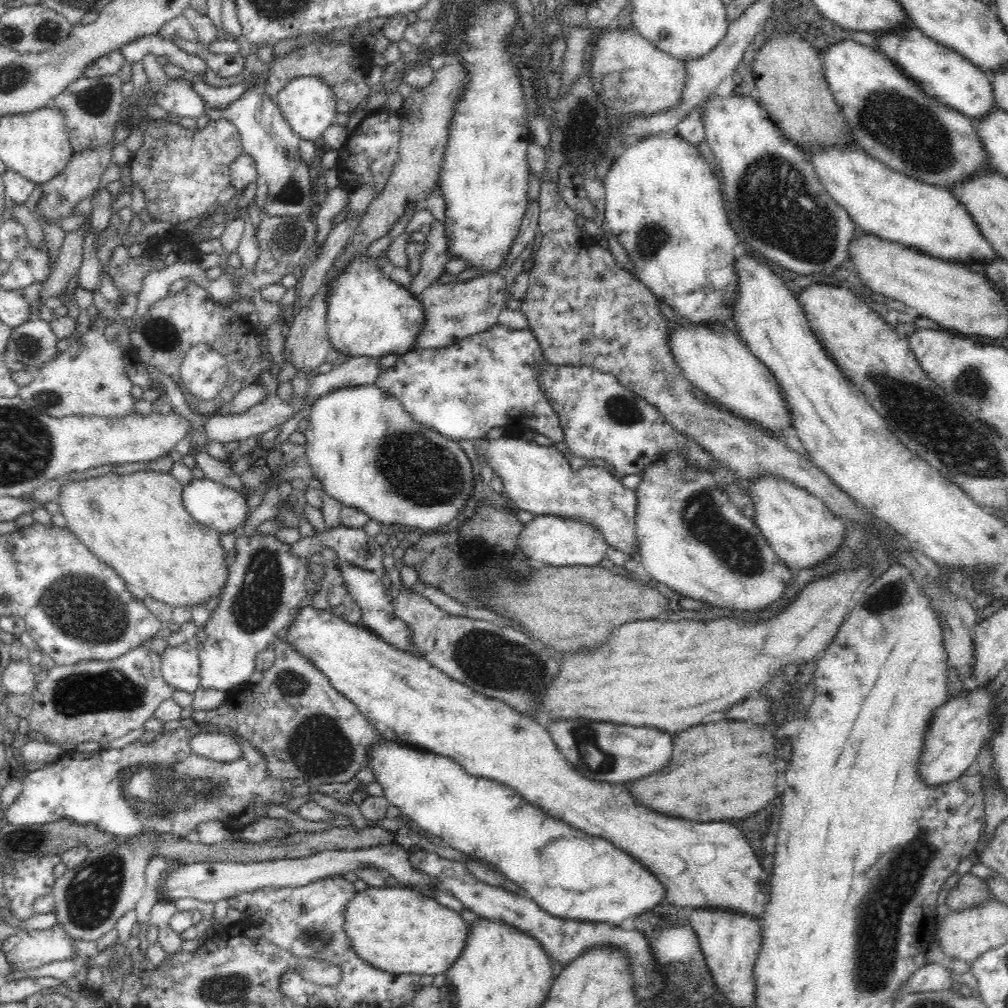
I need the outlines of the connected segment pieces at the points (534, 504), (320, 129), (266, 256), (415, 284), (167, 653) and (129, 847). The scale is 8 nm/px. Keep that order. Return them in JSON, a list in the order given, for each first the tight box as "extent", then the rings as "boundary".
[{"extent":[470,434,637,555],"boundary":[[[516,434],[496,440],[488,437],[479,440],[470,440],[479,463],[490,466],[495,476],[500,478],[504,486],[503,497],[514,511],[523,510],[534,516],[556,515],[582,519],[598,526],[608,546],[615,546],[627,555],[630,551],[637,551],[634,489],[624,488],[618,477],[596,466],[586,465],[572,471],[568,465],[568,455],[559,452],[557,446],[539,446],[535,441],[524,442]]]},{"extent":[276,75,338,141],"boundary":[[[306,75],[293,78],[279,91],[276,101],[291,129],[304,141],[318,140],[326,128],[335,122],[338,99],[332,87],[320,77]]]},{"extent":[245,213,317,290],"boundary":[[[305,213],[268,216],[261,219],[256,232],[260,245],[260,258],[258,264],[254,266],[254,272],[245,273],[252,288],[260,290],[263,286],[278,283],[279,278],[291,274],[292,270],[301,264],[308,248],[316,244],[317,228],[312,219],[313,216]]]},{"extent":[409,220,452,294],"boundary":[[[434,220],[423,245],[419,267],[416,274],[413,274],[409,288],[412,294],[422,292],[433,280],[445,277],[445,264],[452,256],[448,250],[444,221]]]},{"extent":[160,643,200,693],"boundary":[[[183,643],[168,647],[160,654],[161,673],[165,681],[177,690],[193,693],[200,687],[200,659],[197,648]]]},{"extent":[52,832,164,942],"boundary":[[[155,832],[136,834],[134,837],[124,839],[110,836],[115,838],[114,843],[90,851],[87,858],[79,866],[66,870],[61,878],[55,880],[52,892],[55,897],[53,914],[56,915],[56,923],[59,923],[73,939],[98,942],[100,938],[115,929],[120,918],[135,910],[137,903],[145,894],[146,866],[154,858],[154,852],[158,850],[158,846],[164,838],[162,834],[156,834]]]}]

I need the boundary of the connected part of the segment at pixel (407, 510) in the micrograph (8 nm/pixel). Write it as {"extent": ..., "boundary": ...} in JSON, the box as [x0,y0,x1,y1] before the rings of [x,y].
{"extent":[305,385,471,530],"boundary":[[[376,385],[344,386],[318,396],[310,406],[305,455],[322,489],[343,506],[364,510],[381,524],[404,524],[434,530],[450,522],[471,494],[470,460],[458,442],[415,422],[404,406]]]}

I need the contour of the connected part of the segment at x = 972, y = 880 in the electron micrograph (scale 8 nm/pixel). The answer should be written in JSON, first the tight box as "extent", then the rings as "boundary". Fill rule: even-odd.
{"extent":[945,873,994,911],"boundary":[[[968,873],[962,875],[956,885],[949,890],[945,905],[950,911],[960,911],[992,899],[994,896],[991,896],[986,882]]]}

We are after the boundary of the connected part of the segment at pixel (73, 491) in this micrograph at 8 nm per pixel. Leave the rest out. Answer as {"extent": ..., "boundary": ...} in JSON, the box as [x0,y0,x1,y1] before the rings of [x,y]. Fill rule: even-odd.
{"extent":[54,469,227,607],"boundary":[[[148,469],[132,474],[116,474],[114,470],[110,470],[109,473],[100,475],[98,477],[86,478],[76,481],[66,481],[58,491],[58,496],[54,499],[54,502],[58,505],[58,511],[66,519],[66,528],[71,532],[86,548],[102,562],[110,566],[115,573],[122,578],[125,584],[136,586],[136,588],[142,588],[146,590],[146,594],[160,600],[171,607],[187,606],[192,604],[205,602],[207,597],[216,594],[219,598],[219,592],[222,586],[224,586],[227,577],[227,566],[224,563],[224,553],[222,545],[218,541],[219,531],[211,530],[209,526],[204,526],[199,522],[196,522],[190,515],[186,513],[184,505],[182,505],[182,489],[178,479],[175,479],[170,472],[156,471],[156,469]]]}

